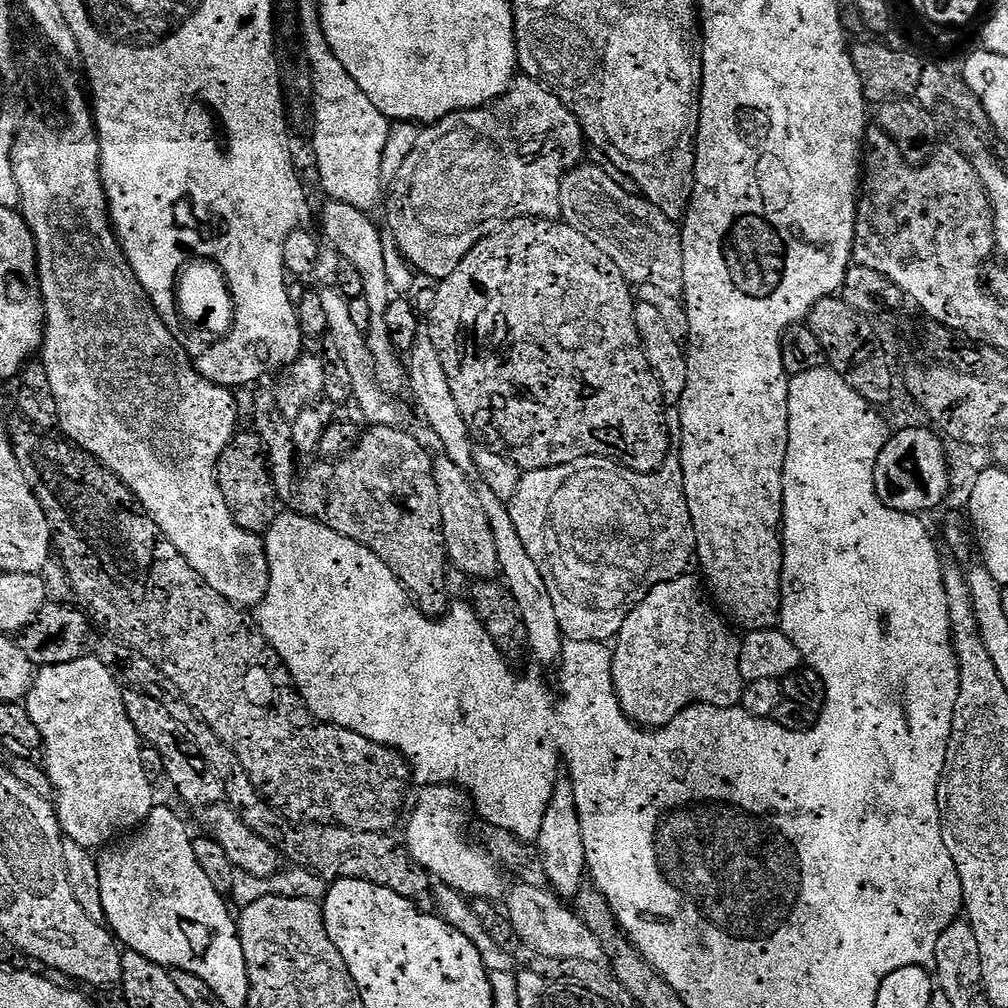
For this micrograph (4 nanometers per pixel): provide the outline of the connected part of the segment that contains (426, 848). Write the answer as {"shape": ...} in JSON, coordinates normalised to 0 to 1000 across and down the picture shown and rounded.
{"shape":[[[426,778],[416,785],[413,803],[405,813],[405,846],[423,862],[430,874],[448,880],[461,891],[492,895],[497,888],[497,892],[502,885],[496,878],[497,862],[460,830],[464,806],[466,810],[466,794],[460,783],[451,778]]]}

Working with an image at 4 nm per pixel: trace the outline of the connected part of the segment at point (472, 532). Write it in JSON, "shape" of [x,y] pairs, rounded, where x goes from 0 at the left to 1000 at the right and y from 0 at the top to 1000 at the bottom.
{"shape":[[[439,450],[430,457],[430,468],[438,511],[437,544],[442,546],[445,561],[450,565],[452,563],[470,572],[470,575],[489,574],[495,568],[496,563],[489,527],[486,525],[485,515],[473,497],[471,483],[465,478],[467,475]]]}

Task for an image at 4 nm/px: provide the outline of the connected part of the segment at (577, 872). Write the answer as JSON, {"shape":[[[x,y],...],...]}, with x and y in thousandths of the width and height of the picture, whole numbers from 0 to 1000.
{"shape":[[[557,772],[551,775],[542,794],[540,809],[534,818],[534,844],[541,859],[547,884],[557,891],[570,891],[581,877],[581,843],[577,835],[577,819],[569,796],[567,775]]]}

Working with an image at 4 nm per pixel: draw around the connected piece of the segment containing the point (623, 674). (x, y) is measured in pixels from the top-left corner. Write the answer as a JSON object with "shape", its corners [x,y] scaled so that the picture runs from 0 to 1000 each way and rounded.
{"shape":[[[680,569],[649,581],[623,610],[621,617],[617,617],[617,625],[609,636],[607,672],[615,699],[623,713],[640,724],[659,722],[688,698],[728,702],[735,697],[740,682],[734,668],[735,636],[732,631],[730,635],[731,628],[700,590],[699,580],[691,575],[687,569]]]}

